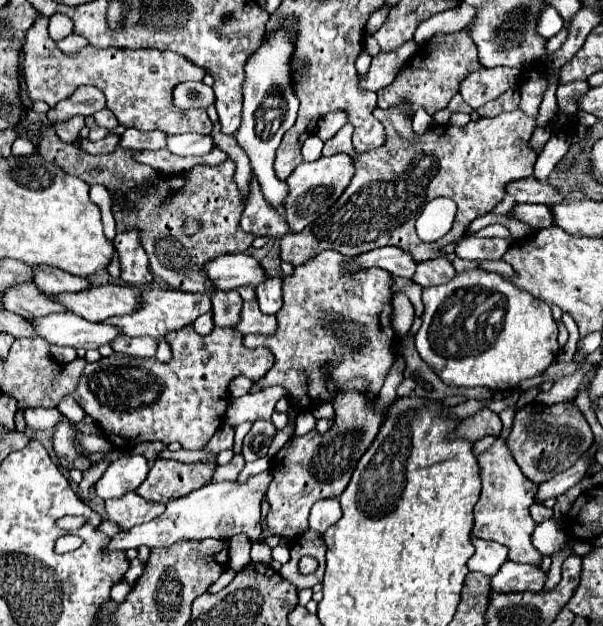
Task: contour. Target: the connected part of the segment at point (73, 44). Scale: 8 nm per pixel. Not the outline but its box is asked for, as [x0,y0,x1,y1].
[56,33,88,55]

